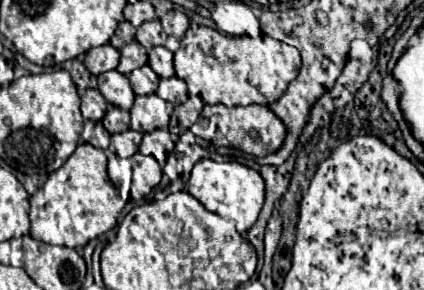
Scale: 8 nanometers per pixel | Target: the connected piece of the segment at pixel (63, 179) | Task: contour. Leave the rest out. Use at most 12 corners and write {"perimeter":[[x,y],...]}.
{"perimeter":[[80,144],[30,196],[30,236],[78,248],[124,200]]}

